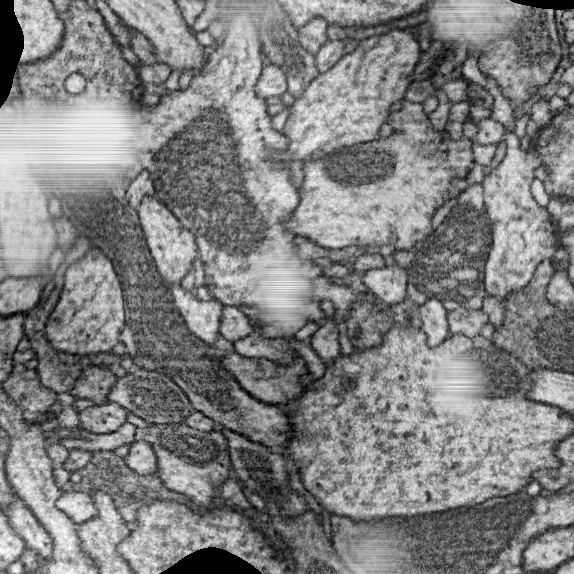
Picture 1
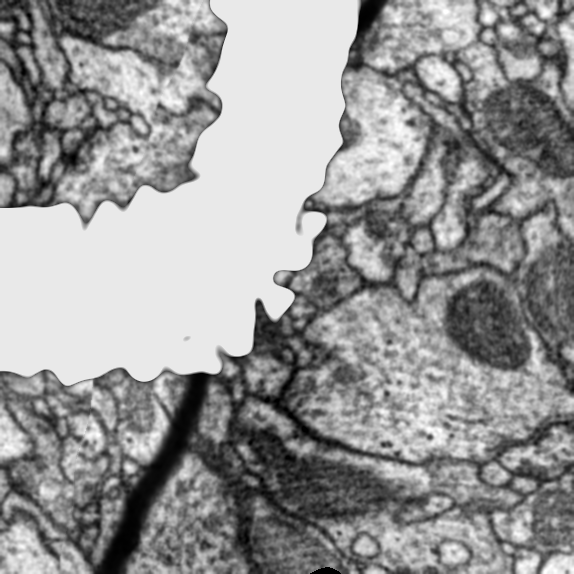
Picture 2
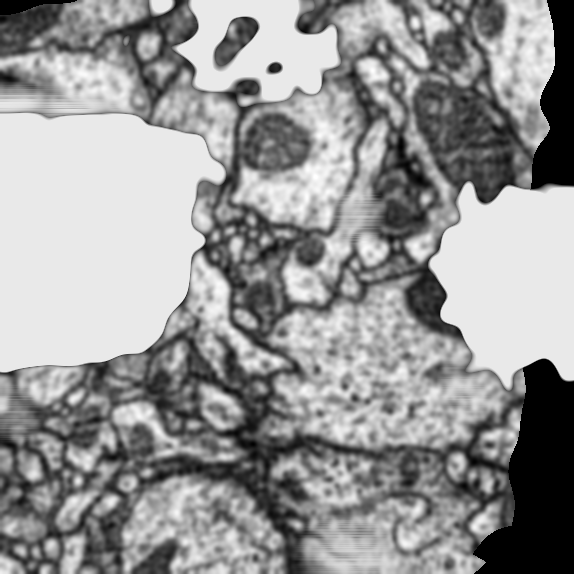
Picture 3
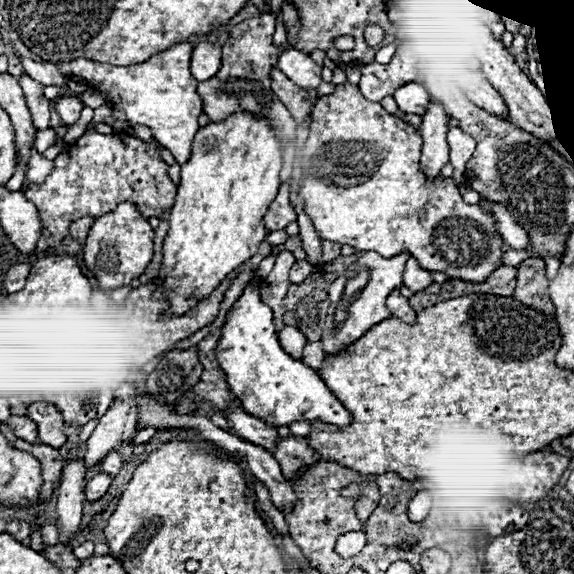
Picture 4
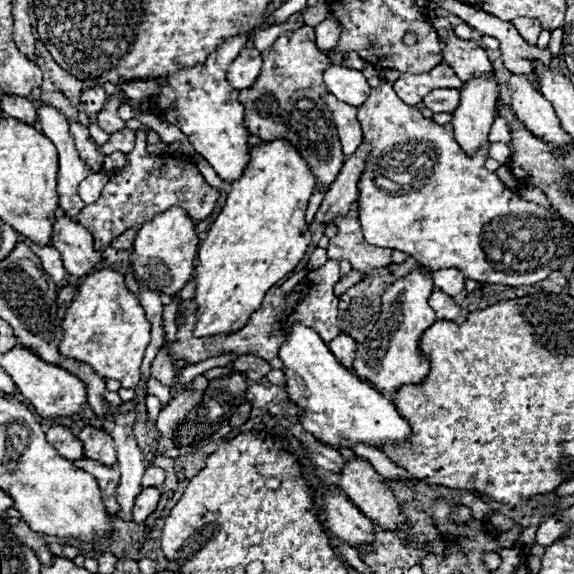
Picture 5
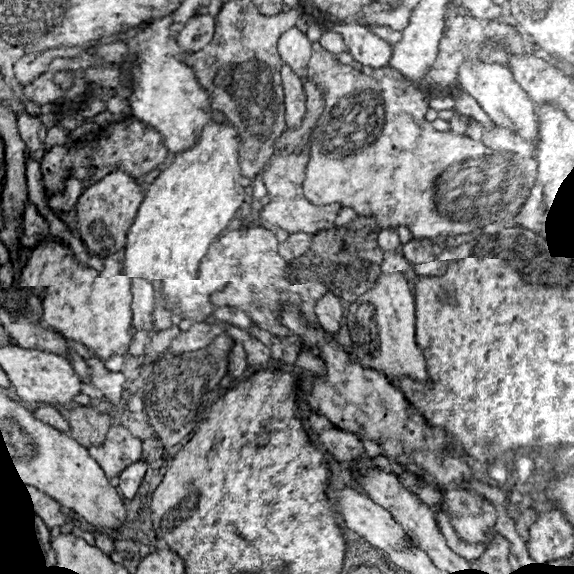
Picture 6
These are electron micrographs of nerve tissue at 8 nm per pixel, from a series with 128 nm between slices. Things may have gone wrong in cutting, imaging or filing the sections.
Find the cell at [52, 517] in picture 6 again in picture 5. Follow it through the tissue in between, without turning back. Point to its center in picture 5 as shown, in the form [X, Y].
[31, 540]

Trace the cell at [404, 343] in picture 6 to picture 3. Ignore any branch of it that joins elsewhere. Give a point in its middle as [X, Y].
[309, 277]

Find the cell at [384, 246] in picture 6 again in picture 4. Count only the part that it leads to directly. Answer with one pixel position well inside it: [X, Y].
[416, 278]

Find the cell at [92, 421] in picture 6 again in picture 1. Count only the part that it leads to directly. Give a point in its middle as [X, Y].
[95, 383]

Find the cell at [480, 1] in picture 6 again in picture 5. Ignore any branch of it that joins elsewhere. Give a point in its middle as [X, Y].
[520, 57]

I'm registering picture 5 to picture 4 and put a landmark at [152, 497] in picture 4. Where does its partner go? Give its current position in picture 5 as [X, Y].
[204, 509]

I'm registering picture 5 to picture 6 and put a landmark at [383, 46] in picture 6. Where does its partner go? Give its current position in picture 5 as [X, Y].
[446, 92]

